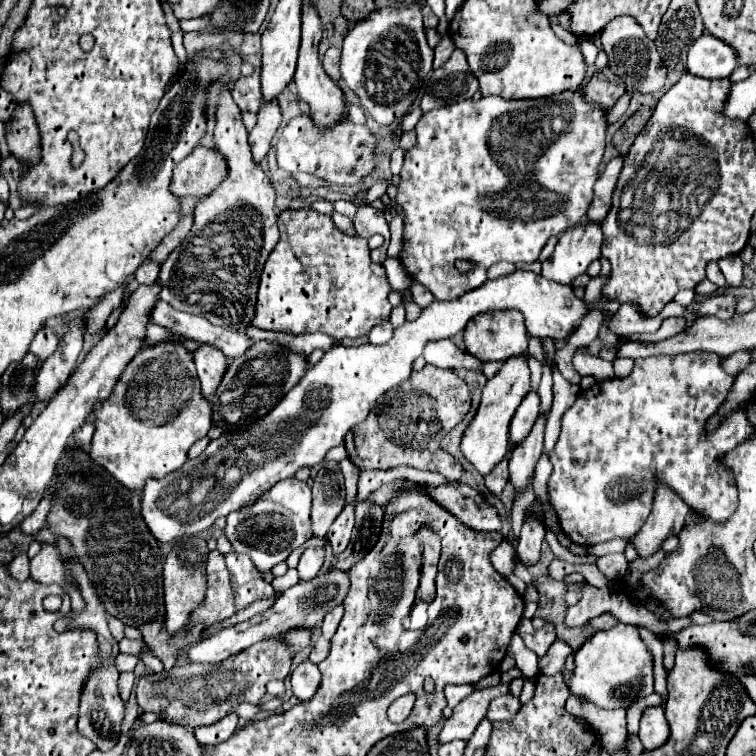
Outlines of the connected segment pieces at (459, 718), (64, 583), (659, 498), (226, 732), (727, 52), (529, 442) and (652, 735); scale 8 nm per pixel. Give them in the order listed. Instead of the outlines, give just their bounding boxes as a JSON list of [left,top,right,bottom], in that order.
[[440,684,510,744],[30,546,85,612],[628,486,690,558],[194,714,238,744],[686,34,736,80],[508,420,544,494],[640,706,668,750]]

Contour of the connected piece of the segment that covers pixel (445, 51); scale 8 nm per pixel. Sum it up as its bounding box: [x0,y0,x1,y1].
[434,36,454,68]

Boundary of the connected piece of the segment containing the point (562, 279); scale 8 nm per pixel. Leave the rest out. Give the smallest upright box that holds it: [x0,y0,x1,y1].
[542,222,604,284]

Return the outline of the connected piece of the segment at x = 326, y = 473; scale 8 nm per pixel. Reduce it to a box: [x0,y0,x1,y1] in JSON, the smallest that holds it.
[312,462,346,538]

